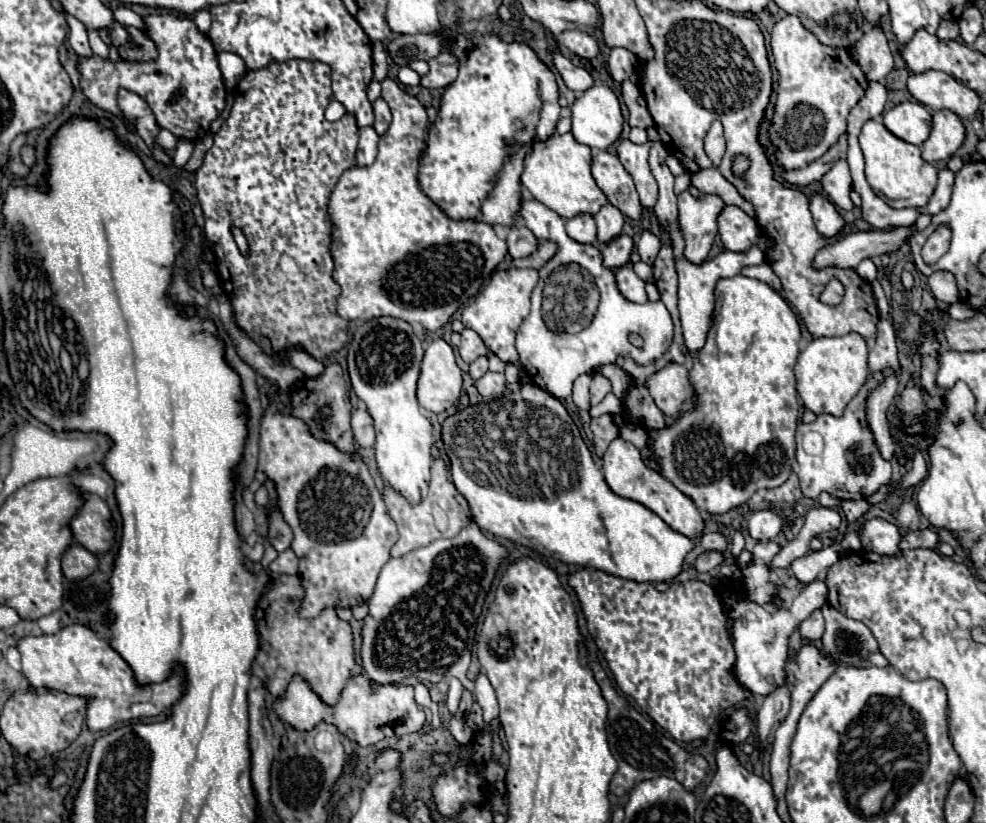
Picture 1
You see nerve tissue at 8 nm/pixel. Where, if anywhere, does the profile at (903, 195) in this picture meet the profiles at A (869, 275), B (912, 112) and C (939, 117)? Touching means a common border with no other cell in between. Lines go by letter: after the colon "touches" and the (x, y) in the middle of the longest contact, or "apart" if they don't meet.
A: apart
B: touches (896, 135)
C: touches (925, 159)

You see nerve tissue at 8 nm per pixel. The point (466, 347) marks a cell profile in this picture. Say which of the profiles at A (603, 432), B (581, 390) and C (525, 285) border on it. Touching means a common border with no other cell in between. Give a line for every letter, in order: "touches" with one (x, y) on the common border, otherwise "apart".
A: apart
B: apart
C: touches (480, 338)

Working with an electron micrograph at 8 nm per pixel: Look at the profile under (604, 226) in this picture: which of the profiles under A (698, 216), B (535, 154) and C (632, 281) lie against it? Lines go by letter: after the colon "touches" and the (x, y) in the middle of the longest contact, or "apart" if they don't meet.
A: apart
B: touches (600, 207)
C: apart

